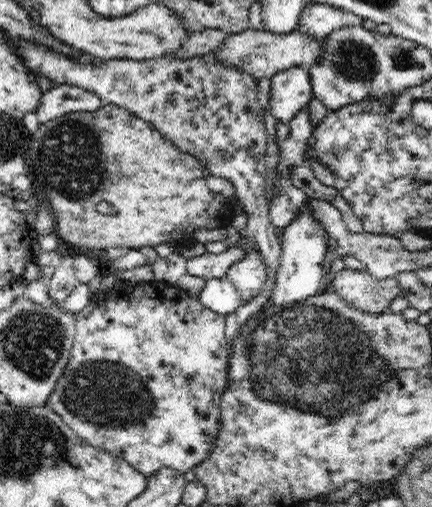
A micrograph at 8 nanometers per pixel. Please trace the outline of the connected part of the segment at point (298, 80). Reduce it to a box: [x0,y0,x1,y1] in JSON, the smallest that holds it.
[271,66,314,126]

